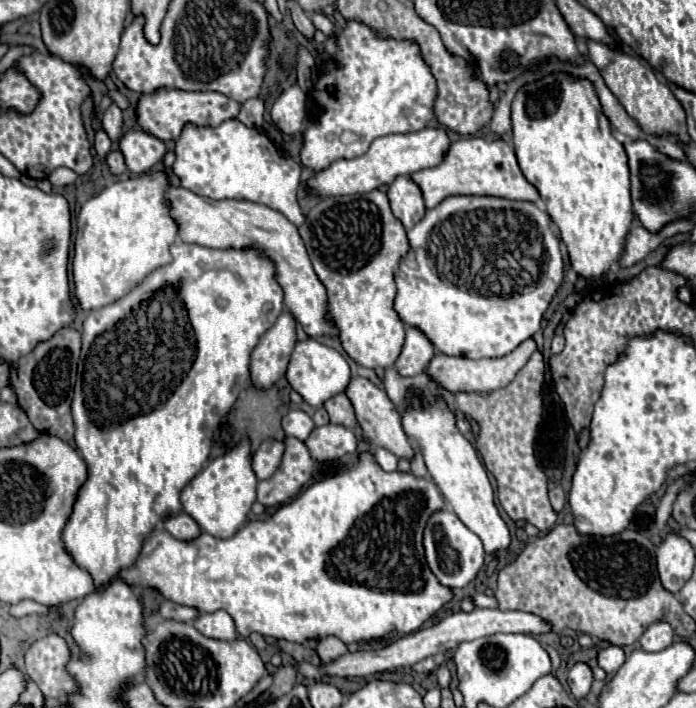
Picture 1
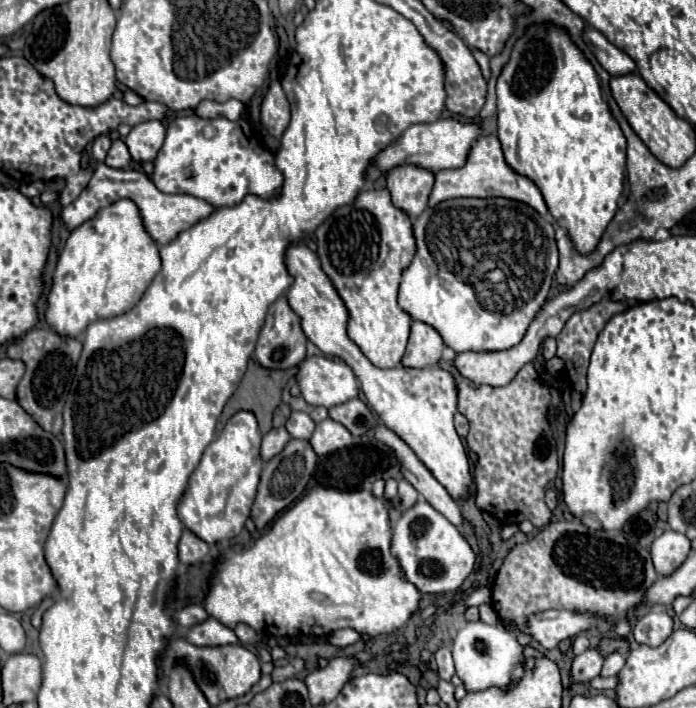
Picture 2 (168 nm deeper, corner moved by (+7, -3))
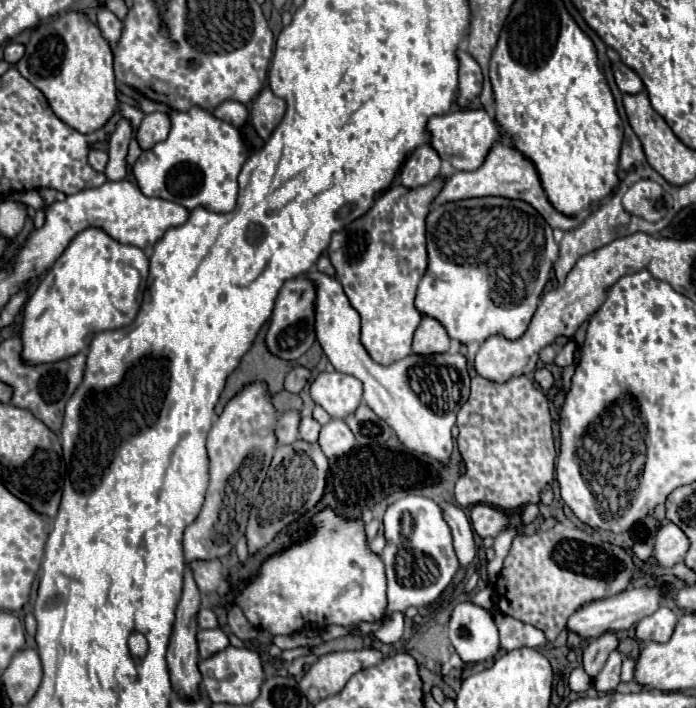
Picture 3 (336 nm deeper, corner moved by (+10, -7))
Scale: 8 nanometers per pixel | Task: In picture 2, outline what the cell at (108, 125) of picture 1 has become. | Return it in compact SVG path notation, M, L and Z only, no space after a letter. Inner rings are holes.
M99 134L95 138L95 142L93 142L93 158L99 160L99 162L103 162L109 146L111 146L111 136L109 134Z

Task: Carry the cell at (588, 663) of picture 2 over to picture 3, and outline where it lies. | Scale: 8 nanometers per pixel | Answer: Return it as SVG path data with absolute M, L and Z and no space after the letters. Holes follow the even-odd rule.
M610 630L610 632L604 632L602 636L598 636L596 640L592 640L592 642L584 648L582 666L584 666L584 670L586 670L586 674L588 674L590 678L594 678L594 676L602 670L608 654L610 654L612 650L616 650L616 646L618 646L618 636L616 636L616 632Z

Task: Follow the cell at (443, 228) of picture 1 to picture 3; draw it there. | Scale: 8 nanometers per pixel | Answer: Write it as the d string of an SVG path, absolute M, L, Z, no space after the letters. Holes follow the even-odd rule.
M486 196L432 206L426 228L430 264L418 286L416 308L442 322L450 338L462 344L484 342L496 334L504 334L510 340L520 338L536 312L540 294L546 286L546 272L550 276L550 268L558 258L558 244L546 220L524 200Z

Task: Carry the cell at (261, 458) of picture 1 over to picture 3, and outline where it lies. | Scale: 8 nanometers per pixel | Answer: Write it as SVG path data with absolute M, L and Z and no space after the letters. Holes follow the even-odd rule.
M288 410L280 416L276 426L276 436L280 444L292 444L298 440L298 424L300 424L300 412Z

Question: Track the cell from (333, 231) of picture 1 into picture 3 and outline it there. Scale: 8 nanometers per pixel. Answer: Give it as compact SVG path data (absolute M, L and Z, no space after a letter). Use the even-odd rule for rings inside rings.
M436 176L436 180L432 180L430 184L418 188L406 188L402 184L394 184L374 202L374 206L362 218L354 220L348 228L332 234L328 246L330 262L336 268L336 278L344 286L350 304L362 316L362 344L378 364L392 364L396 360L406 358L412 352L412 336L422 320L422 314L414 306L414 298L420 278L428 268L426 216L442 186L444 186L442 176Z

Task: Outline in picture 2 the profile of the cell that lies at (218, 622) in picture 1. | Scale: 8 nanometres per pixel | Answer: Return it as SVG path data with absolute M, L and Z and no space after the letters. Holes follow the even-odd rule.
M207 618L199 626L193 626L187 630L187 640L195 646L225 646L225 644L237 644L237 636L231 628L223 626L215 618Z

